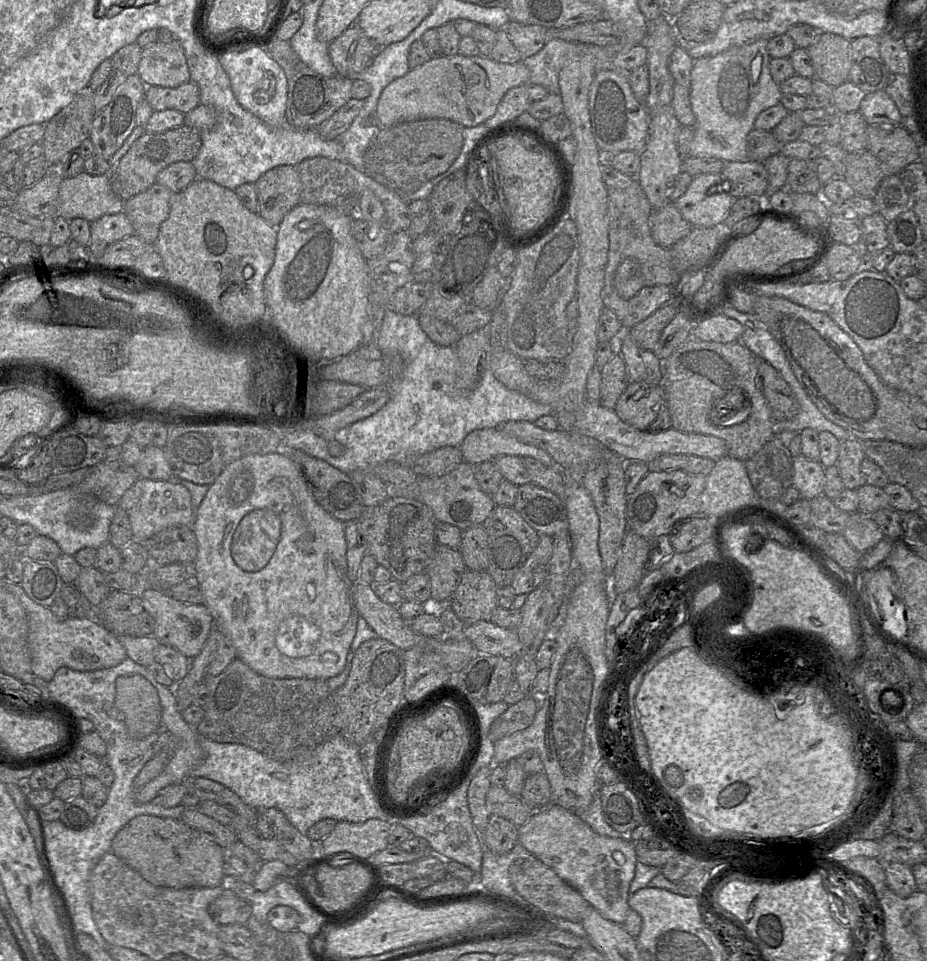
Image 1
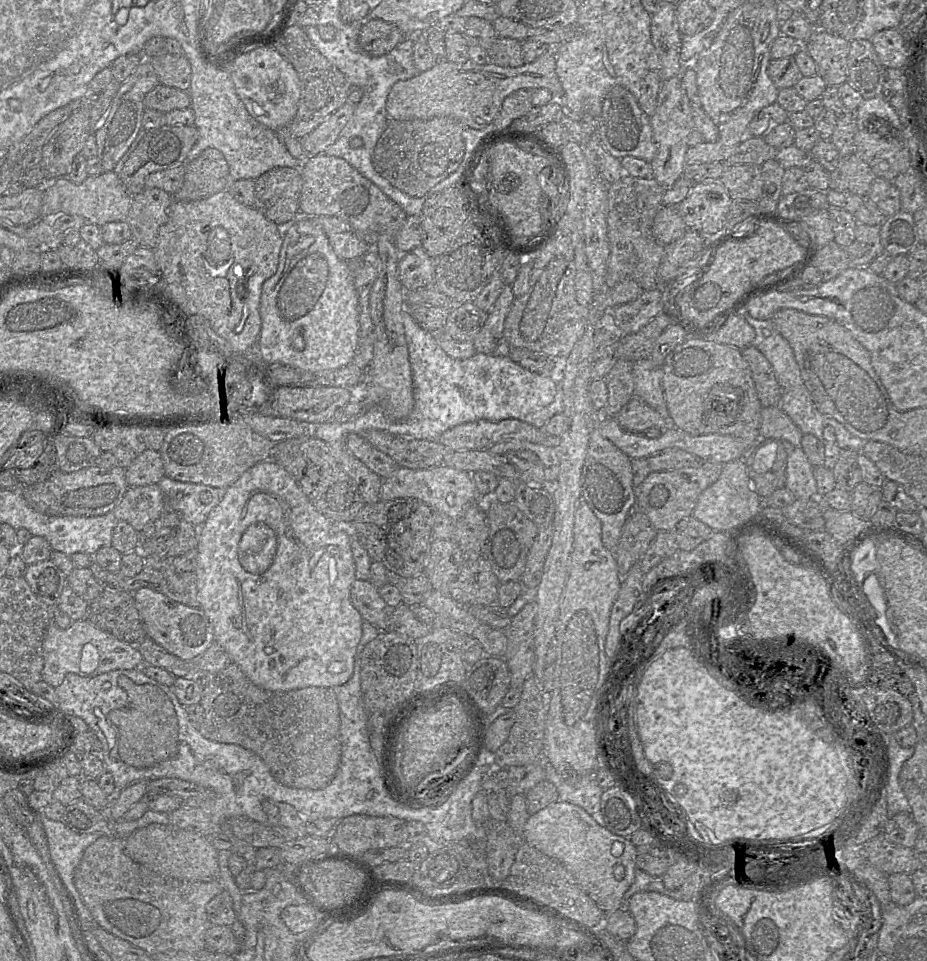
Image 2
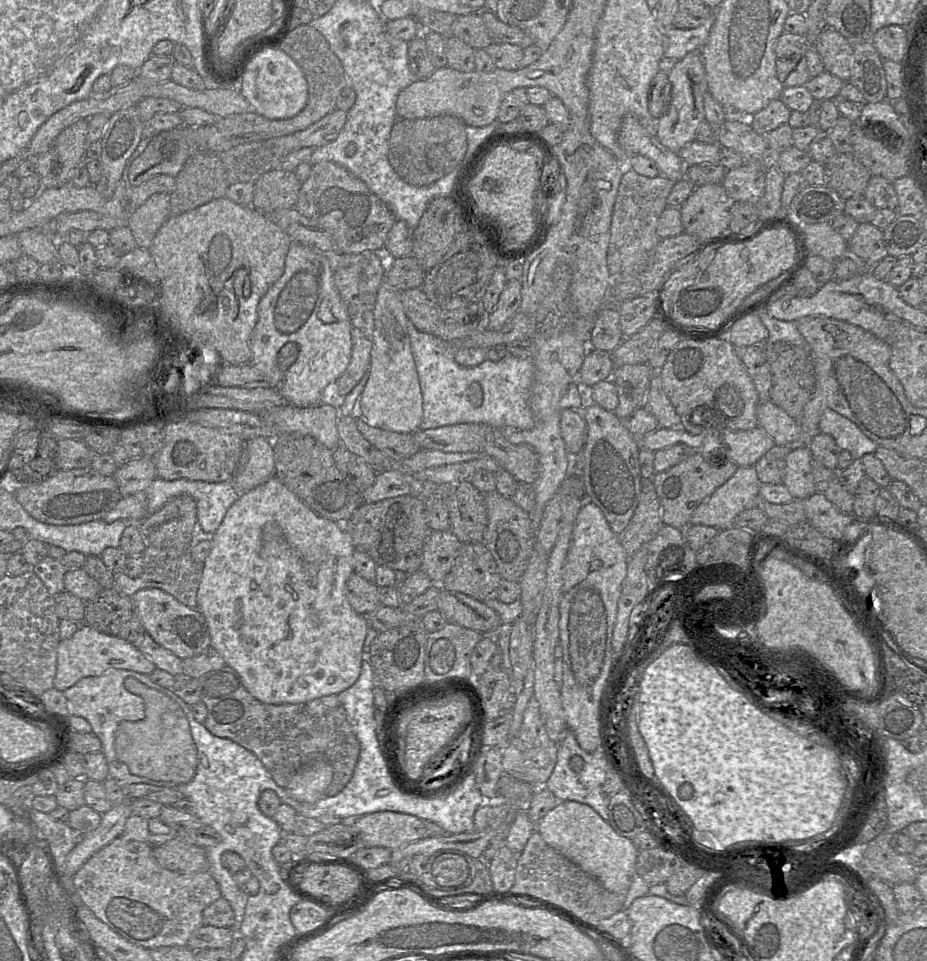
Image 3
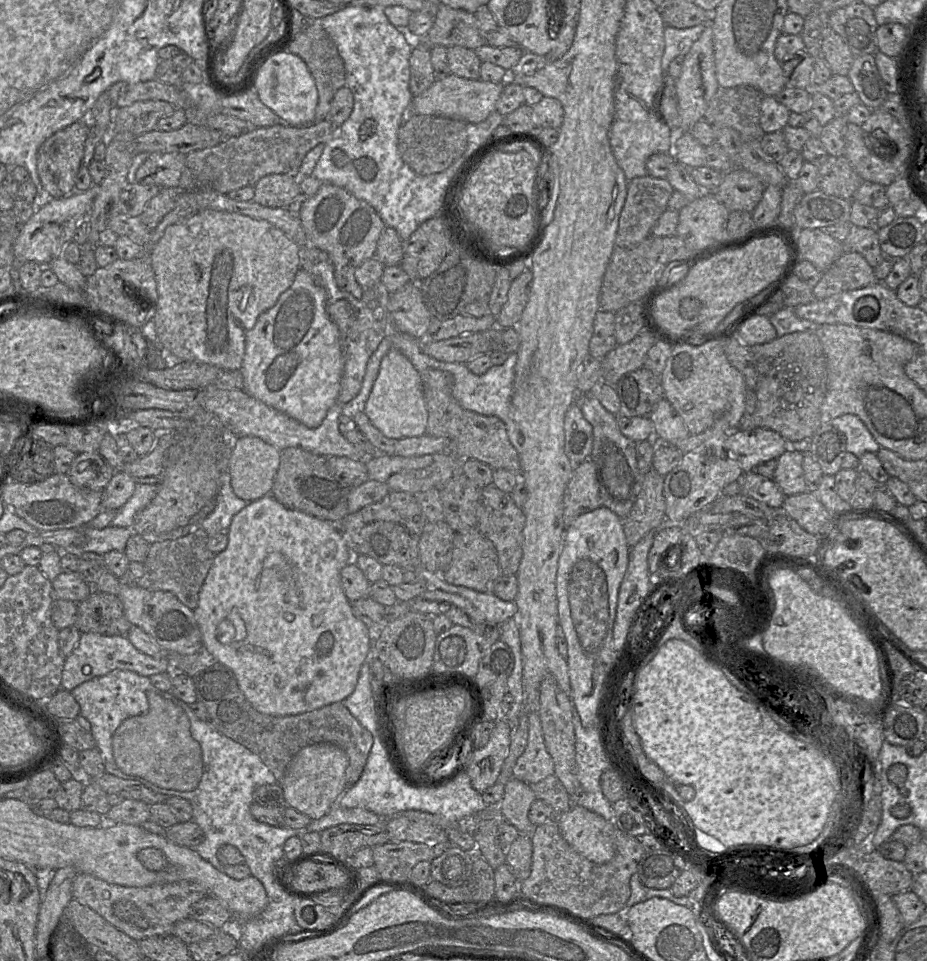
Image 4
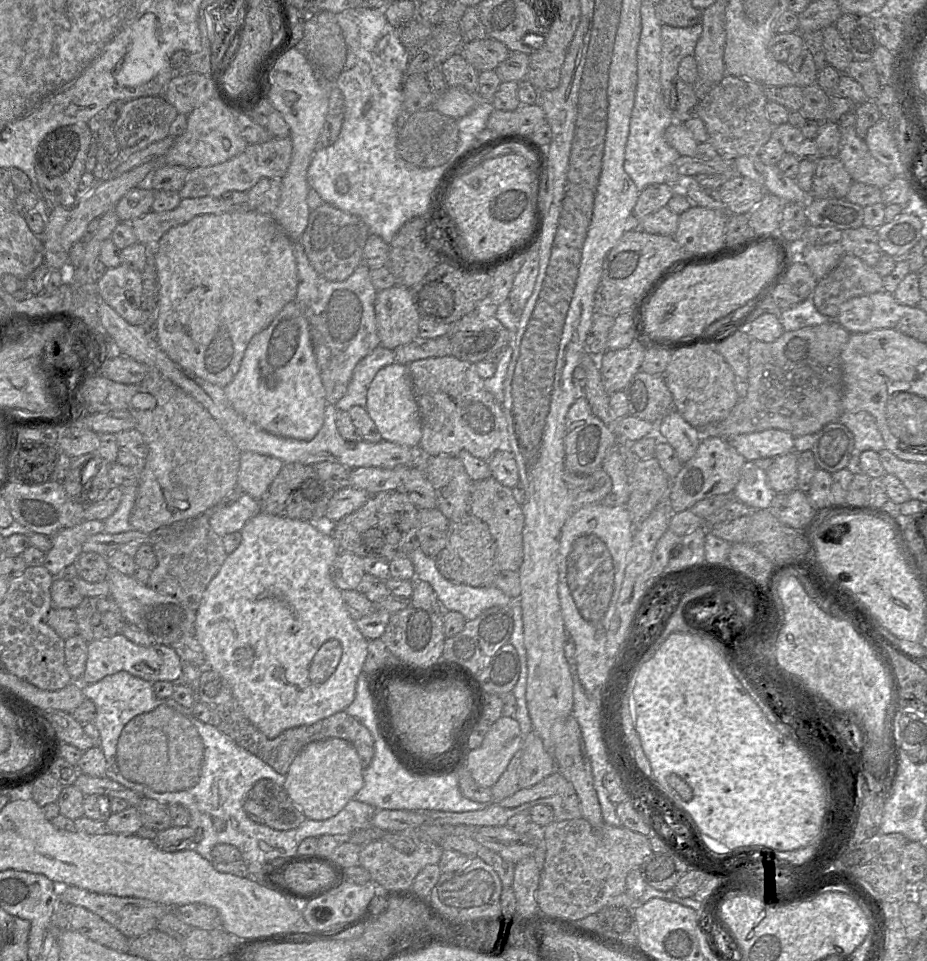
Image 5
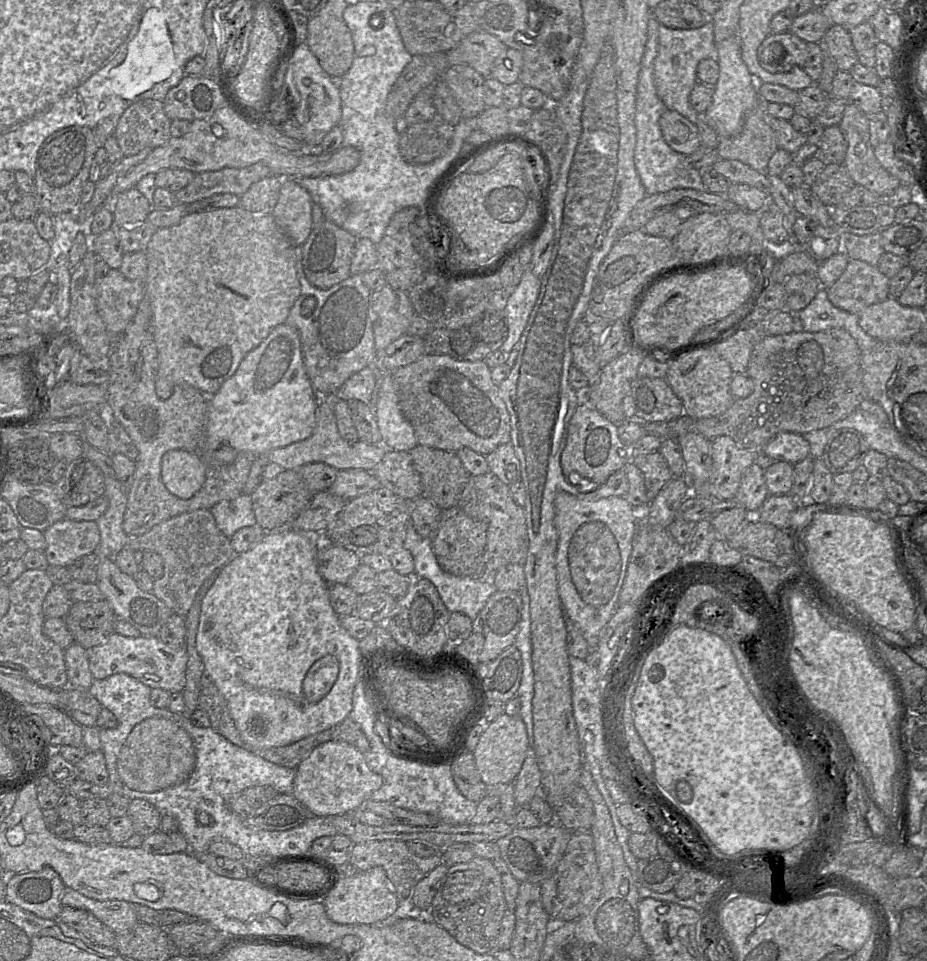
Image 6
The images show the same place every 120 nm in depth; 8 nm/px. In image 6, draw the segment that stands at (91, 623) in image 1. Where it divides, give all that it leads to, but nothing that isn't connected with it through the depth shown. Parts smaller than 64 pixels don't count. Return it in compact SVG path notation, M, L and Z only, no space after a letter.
M114 632L104 643L88 651L89 668L94 679L105 679L114 674L124 673L152 689L161 688L174 693L182 692L185 687L188 661L186 645L172 648L158 637L127 637Z

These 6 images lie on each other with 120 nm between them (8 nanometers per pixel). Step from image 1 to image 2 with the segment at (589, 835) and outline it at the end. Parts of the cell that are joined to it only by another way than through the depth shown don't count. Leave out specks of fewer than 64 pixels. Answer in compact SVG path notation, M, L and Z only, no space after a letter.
M563 801L550 803L542 810L530 815L524 826L522 837L531 846L562 863L581 889L605 914L623 907L624 894L634 882L636 869L636 846L629 837L612 833L606 827L598 824L583 808Z

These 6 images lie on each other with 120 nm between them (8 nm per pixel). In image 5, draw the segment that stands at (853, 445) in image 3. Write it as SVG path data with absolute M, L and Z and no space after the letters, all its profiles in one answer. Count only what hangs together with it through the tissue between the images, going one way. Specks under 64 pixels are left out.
M866 411L845 412L840 416L839 422L853 433L857 453L867 450L879 453L886 449L876 419L870 413Z

